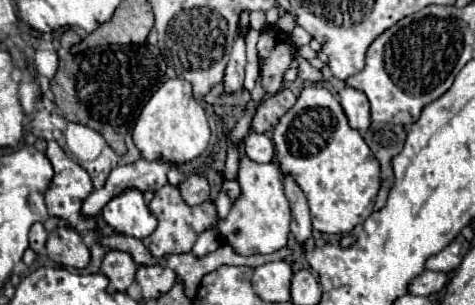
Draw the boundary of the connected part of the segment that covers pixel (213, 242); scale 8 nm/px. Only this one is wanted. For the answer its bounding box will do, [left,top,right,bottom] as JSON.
[192,224,220,256]

